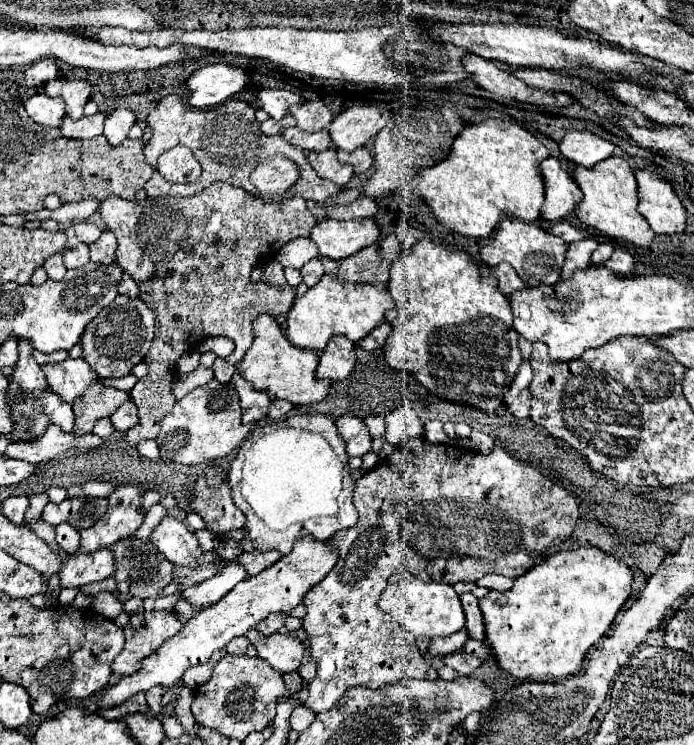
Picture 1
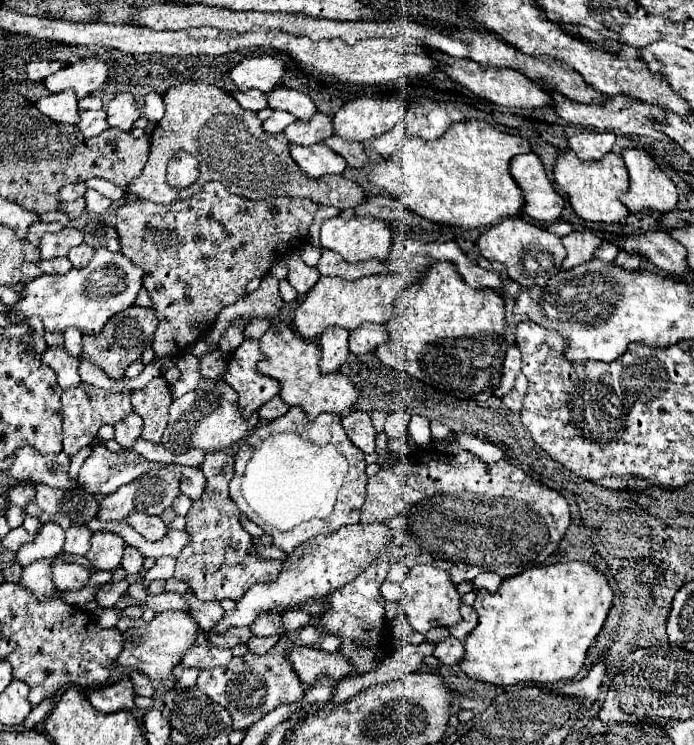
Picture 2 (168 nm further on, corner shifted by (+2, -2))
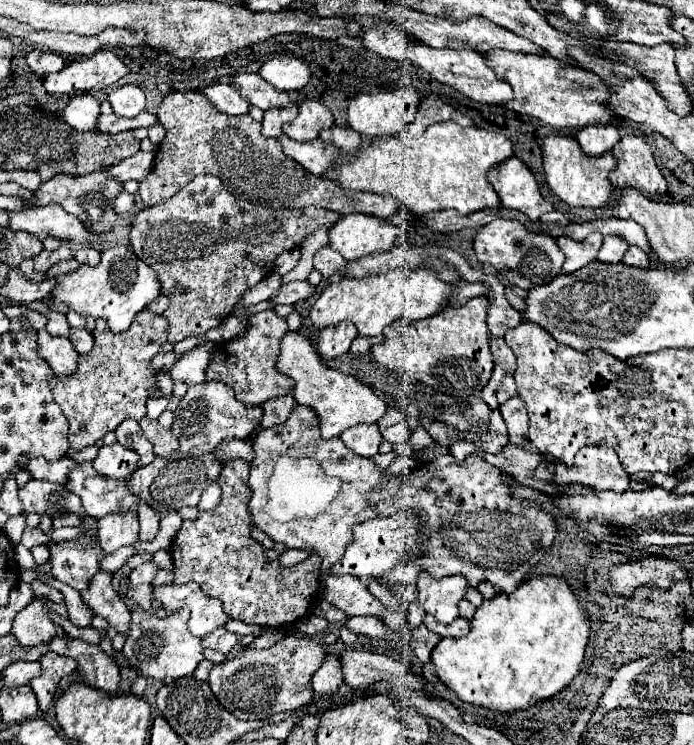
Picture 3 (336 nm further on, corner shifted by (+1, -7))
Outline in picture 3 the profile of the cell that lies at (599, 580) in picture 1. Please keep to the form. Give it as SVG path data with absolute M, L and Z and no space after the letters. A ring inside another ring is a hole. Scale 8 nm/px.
M533 577L513 593L483 601L465 637L445 637L431 653L435 675L455 695L495 713L523 711L567 687L579 673L589 621L569 585L559 577Z

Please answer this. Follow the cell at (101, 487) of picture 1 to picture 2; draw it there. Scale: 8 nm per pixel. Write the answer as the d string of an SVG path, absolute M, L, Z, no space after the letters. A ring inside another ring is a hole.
M96 446L84 466L80 468L78 482L80 488L88 494L108 496L116 492L120 486L134 482L136 478L150 474L150 470L160 468L162 464L154 464L144 460L136 452L112 452L106 446Z

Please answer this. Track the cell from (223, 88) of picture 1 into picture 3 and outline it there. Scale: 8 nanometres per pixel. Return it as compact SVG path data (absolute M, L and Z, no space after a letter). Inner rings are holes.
M285 55L267 61L259 75L279 91L299 91L309 83L311 69L307 67L305 59Z

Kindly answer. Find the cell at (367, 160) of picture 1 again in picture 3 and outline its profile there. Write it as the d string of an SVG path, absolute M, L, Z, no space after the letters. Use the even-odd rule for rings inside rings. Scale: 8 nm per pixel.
M333 125L329 129L323 129L319 133L319 137L327 143L333 143L335 147L339 147L341 151L347 151L347 153L355 153L361 145L361 137L357 131L353 131L351 127L339 127L339 125Z

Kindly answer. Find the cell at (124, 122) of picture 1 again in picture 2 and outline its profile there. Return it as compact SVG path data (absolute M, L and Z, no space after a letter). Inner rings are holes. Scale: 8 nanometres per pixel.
M118 94L110 104L108 104L108 126L118 128L124 132L132 130L132 124L140 118L138 106L134 102L132 94Z

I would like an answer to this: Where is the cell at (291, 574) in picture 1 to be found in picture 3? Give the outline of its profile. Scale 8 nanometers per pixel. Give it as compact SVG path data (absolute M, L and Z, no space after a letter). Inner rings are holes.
M407 511L407 515L389 515L389 517L375 517L361 525L353 527L355 539L347 547L343 559L331 567L333 575L355 575L363 581L369 581L371 577L381 577L383 573L391 571L401 559L419 557L423 555L419 547L419 519L413 511Z

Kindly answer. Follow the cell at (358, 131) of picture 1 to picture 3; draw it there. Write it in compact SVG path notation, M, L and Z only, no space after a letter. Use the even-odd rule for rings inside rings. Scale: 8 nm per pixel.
M403 85L403 87L397 87L393 91L363 93L349 103L347 125L351 129L355 129L357 133L371 137L371 139L379 137L379 135L397 135L415 119L417 107L419 107L419 93L413 85Z

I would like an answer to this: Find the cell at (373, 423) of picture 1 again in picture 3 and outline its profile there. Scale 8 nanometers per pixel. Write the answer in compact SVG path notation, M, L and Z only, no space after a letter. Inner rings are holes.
M391 407L391 409L387 411L387 415L385 415L383 419L379 419L379 423L377 423L377 425L379 425L379 429L385 429L385 427L389 427L389 425L393 425L393 423L401 421L403 417L405 417L405 415L403 415L399 409L393 409L393 407Z

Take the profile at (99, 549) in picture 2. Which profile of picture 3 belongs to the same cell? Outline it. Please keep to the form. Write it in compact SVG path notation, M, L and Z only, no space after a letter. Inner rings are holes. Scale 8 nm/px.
M105 515L99 519L99 543L105 553L113 553L123 545L131 545L137 541L139 521L137 515Z

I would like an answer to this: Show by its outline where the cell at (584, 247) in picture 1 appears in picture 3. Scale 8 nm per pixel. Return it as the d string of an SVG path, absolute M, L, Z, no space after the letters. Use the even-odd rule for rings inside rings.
M591 233L585 241L573 241L571 237L559 237L557 245L565 253L563 271L565 273L573 273L573 271L585 267L587 263L595 261L601 243L603 243L603 235L601 233Z

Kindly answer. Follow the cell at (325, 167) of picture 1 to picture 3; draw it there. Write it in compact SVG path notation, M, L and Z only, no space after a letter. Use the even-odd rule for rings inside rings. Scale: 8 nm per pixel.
M285 133L277 137L281 143L281 149L287 157L295 159L299 165L303 165L313 175L323 175L325 169L333 167L339 159L339 153L331 143L323 143L323 139L313 139L307 143L299 143L289 139Z

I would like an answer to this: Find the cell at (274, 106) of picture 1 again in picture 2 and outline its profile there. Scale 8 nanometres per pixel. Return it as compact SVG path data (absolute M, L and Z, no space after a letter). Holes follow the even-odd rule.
M234 90L232 96L238 100L238 104L244 108L244 110L252 110L252 112L260 112L264 108L268 108L268 102L266 102L266 94L264 92L258 92L258 90L248 90L248 92L240 92L240 90Z

